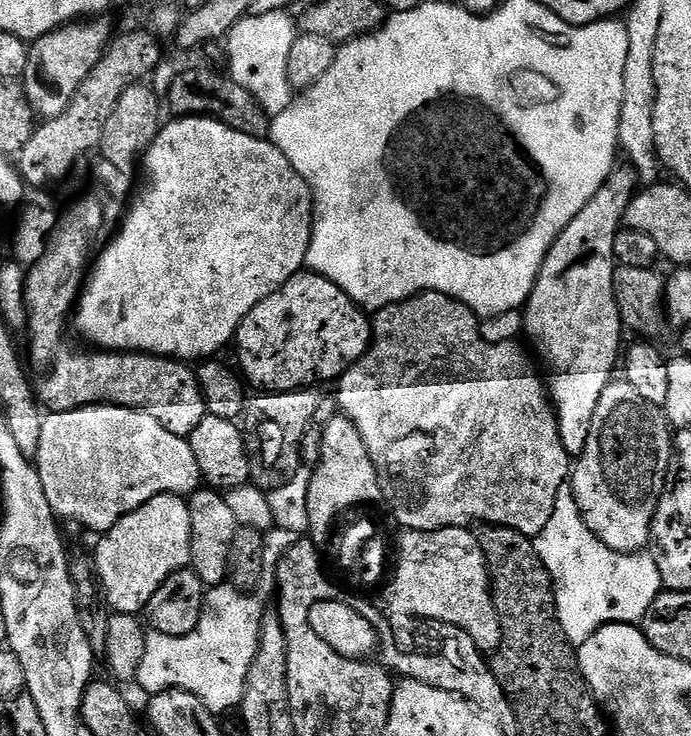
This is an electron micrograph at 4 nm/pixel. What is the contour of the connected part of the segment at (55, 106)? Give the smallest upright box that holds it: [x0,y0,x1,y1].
[22,18,114,121]

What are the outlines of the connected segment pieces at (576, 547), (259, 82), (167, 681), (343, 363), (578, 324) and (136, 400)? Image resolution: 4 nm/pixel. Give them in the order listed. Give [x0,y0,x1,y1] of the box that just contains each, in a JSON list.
[[535,487,662,646],[225,9,298,118],[135,582,266,714],[234,270,372,394],[522,179,638,458],[38,350,206,437]]

